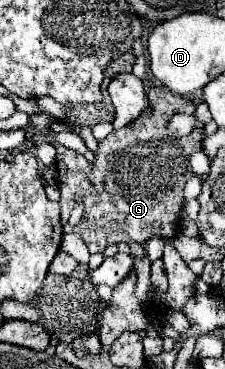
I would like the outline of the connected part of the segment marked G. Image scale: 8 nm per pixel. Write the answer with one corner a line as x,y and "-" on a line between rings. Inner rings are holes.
152,86
148,90
152,114
138,118
134,126
126,126
114,132
114,172
110,156
100,156
88,162
82,154
56,146
56,170
58,190
62,206
64,232
76,232
86,242
90,254
104,252
110,244
146,244
150,238
174,238
180,230
180,206
184,202
184,184
194,176
190,168
190,154
202,148
204,124
196,122
192,134
184,138
168,136
168,122
174,114
194,114
192,100
170,94
164,86
-
82,202
84,214
78,224
70,224
70,212

